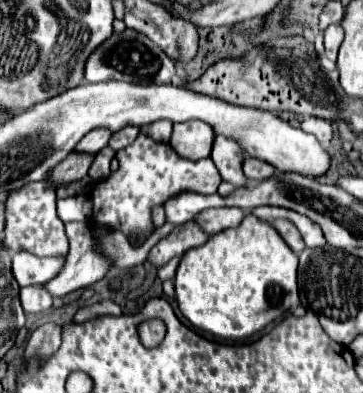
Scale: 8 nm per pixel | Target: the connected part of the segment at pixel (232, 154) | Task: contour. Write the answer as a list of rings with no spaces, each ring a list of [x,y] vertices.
[[[216,135],[210,157],[212,157],[212,161],[214,161],[214,165],[220,171],[224,181],[232,183],[238,189],[248,183],[248,177],[244,177],[244,173],[242,173],[244,151],[232,139]]]

